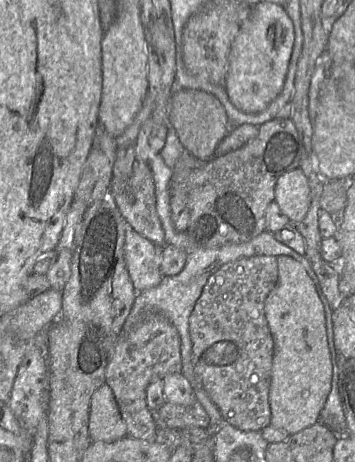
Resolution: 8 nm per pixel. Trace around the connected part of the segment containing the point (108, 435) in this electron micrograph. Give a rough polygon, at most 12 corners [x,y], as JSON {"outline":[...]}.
{"outline":[[106,384],[91,398],[91,441],[114,442],[127,426]]}

